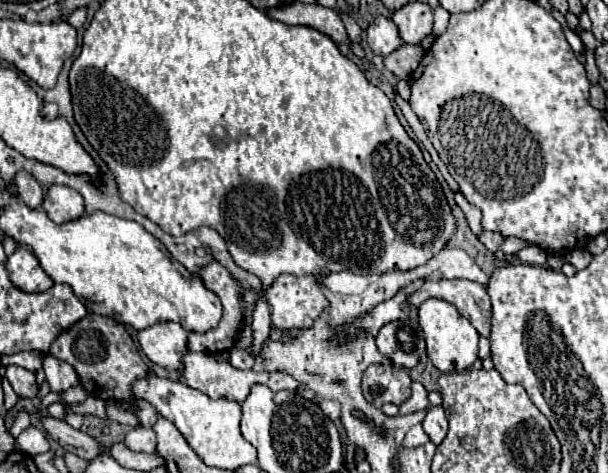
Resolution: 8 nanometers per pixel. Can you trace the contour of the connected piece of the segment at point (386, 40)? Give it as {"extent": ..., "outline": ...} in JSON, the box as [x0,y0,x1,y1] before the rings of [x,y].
{"extent":[366,16,402,56],"outline":[[[378,16],[366,30],[368,46],[378,56],[388,56],[396,48],[402,46],[402,38],[398,38],[396,26],[386,16]]]}

